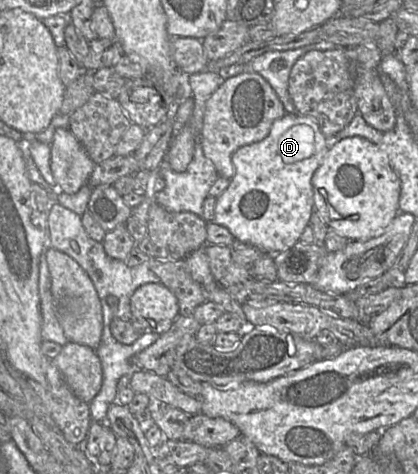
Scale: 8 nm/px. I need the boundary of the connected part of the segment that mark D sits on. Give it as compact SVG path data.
M286 113L273 123L263 140L244 145L233 153L235 174L229 187L217 198L213 222L227 227L236 239L273 257L291 248L301 239L315 209L312 177L328 149L327 138L314 119L299 113Z

